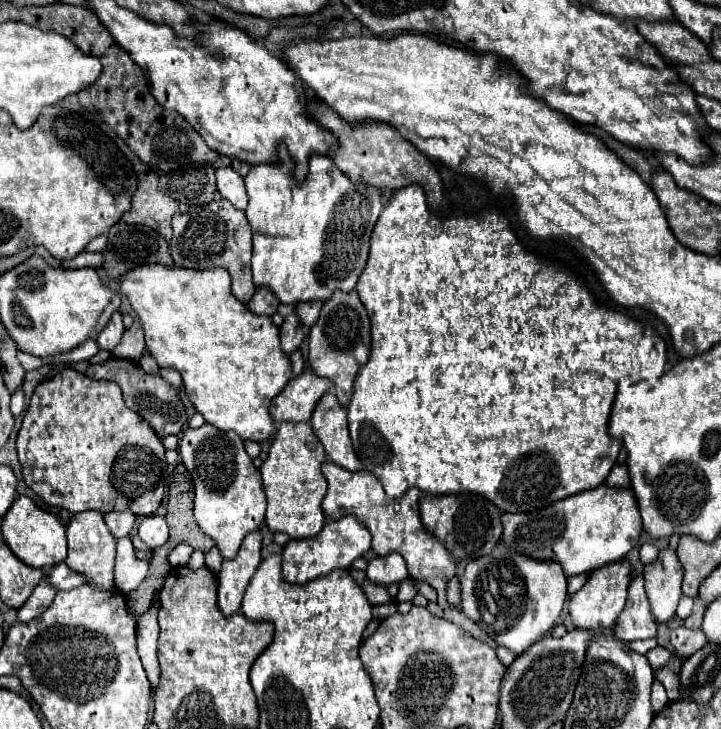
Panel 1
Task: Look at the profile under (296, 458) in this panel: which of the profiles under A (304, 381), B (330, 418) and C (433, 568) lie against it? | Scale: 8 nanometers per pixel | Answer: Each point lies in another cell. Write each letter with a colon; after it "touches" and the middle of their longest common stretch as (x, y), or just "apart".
A: touches (292, 422)
B: touches (318, 440)
C: touches (326, 487)

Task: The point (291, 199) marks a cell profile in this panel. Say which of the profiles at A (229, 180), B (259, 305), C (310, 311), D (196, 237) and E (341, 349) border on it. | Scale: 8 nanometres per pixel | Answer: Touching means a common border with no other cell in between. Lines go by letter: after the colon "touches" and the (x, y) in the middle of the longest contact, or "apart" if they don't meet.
A: touches (246, 194)
B: touches (271, 292)
C: touches (309, 301)
D: touches (252, 250)
E: touches (336, 291)

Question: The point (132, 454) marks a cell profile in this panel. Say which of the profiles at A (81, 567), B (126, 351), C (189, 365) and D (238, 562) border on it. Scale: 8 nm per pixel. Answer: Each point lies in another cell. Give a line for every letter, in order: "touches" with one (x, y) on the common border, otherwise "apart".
A: touches (88, 510)
B: apart
C: apart
D: apart

